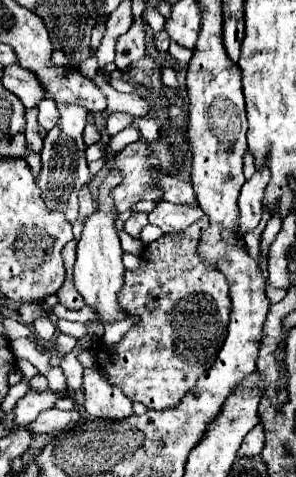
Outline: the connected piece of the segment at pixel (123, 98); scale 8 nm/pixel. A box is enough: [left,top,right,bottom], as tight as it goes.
[93,66,150,126]

